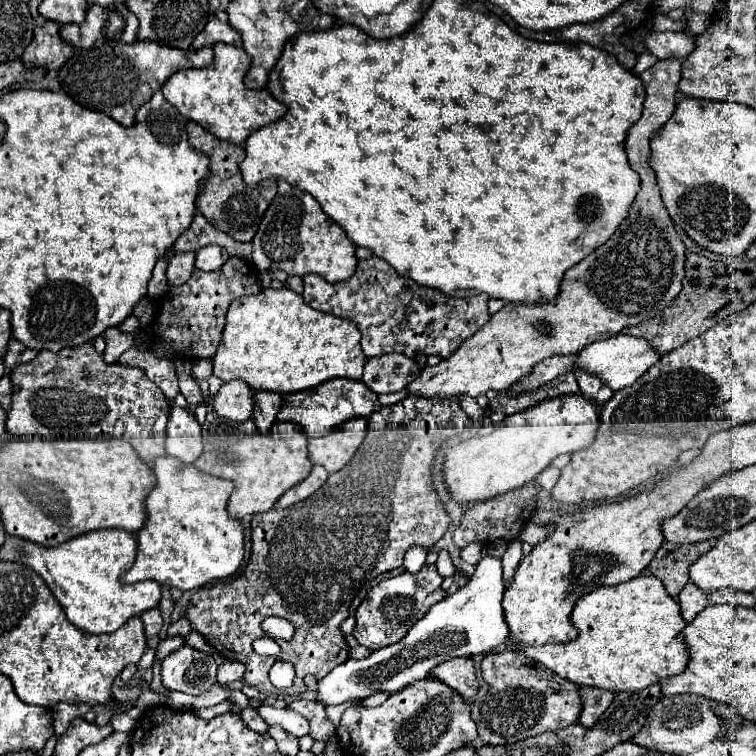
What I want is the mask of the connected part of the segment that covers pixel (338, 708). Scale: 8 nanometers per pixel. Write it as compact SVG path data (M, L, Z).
M353 699L351 701L347 701L347 703L336 705L336 706L327 706L326 713L328 715L329 720L333 723L335 728L337 729L340 725L341 717L345 711L345 709L357 705L360 703L362 699Z

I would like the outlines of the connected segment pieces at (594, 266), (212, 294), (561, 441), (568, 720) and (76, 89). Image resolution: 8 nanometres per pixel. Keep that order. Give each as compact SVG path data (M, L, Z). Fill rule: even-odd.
M681 59L657 61L651 69L641 73L641 79L643 79L643 85L647 91L647 99L643 103L643 117L629 129L627 147L625 147L631 169L637 171L641 177L641 189L639 189L637 199L631 207L629 219L623 221L623 225L615 231L615 235L605 245L601 245L595 253L591 253L589 257L585 257L583 261L579 261L575 267L571 267L565 273L561 293L553 303L551 301L539 301L533 305L507 303L471 339L465 339L461 343L455 357L451 355L449 359L443 359L435 367L425 367L421 371L421 375L413 383L407 385L411 395L417 395L417 397L457 397L457 395L465 393L471 397L479 397L479 395L487 393L489 389L505 391L509 387L509 383L515 383L515 379L529 375L531 367L541 363L543 359L553 357L553 355L577 353L593 341L601 341L601 339L609 339L613 335L619 335L627 327L639 325L641 321L651 319L655 313L661 313L665 307L669 307L677 299L677 295L681 291L681 281L685 277L685 245L683 245L681 237L677 235L673 221L671 221L671 217L665 211L665 205L661 201L655 171L649 165L649 153L651 153L649 143L661 131L661 127L669 121L669 117L675 111L677 83L681 79ZM659 69L665 69L669 73L667 83L659 83L653 79L653 73Z
M229 257L221 269L211 273L193 271L187 283L177 289L171 289L167 297L161 299L161 309L157 313L153 329L153 337L157 337L157 341L151 341L147 349L159 353L159 357L167 357L167 349L163 345L169 345L171 351L189 355L193 359L213 357L225 329L225 315L231 301L245 295L257 295L259 291L261 287L257 283L257 273L253 265L239 257Z
M583 395L547 399L531 411L505 419L491 435L475 435L445 451L443 481L457 505L475 505L533 481L551 461L563 453L589 447L599 427L599 407L591 407Z
M499 647L499 653L487 655L481 661L481 677L489 685L489 693L483 705L473 707L471 703L471 717L477 723L477 733L483 743L517 743L545 731L569 727L579 719L579 687L555 675L541 663L535 663L523 651L507 651L505 647Z
M135 41L115 45L111 51L101 53L101 49L79 49L75 55L61 67L57 79L63 91L87 109L107 113L117 123L129 127L135 125L137 109L151 99L163 83L181 69L201 69L213 63L213 49L203 47L199 51L179 51L173 47L163 47L157 43Z

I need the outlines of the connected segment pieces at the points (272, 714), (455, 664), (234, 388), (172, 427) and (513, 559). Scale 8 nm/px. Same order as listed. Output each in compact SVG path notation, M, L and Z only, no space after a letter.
M261 705L257 709L257 713L267 721L267 723L279 723L287 733L295 735L295 737L303 737L309 733L309 723L303 715L291 711L291 709L275 709L269 705Z
M471 657L449 659L447 663L441 663L439 667L435 667L429 677L439 679L441 683L457 691L463 699L471 699L479 689L477 671L475 671Z
M243 381L223 383L213 399L213 409L219 417L229 421L247 421L253 411L251 389Z
M173 407L167 423L167 455L193 463L203 453L201 427L195 415L187 409Z
M515 539L515 541L507 543L507 551L501 557L501 561L503 561L503 583L505 583L505 587L511 585L513 575L515 575L515 569L519 565L521 557L523 557L523 553L521 553L521 541Z

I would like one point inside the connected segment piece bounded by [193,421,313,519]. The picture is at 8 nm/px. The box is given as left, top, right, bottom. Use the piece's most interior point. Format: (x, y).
(263, 467)

